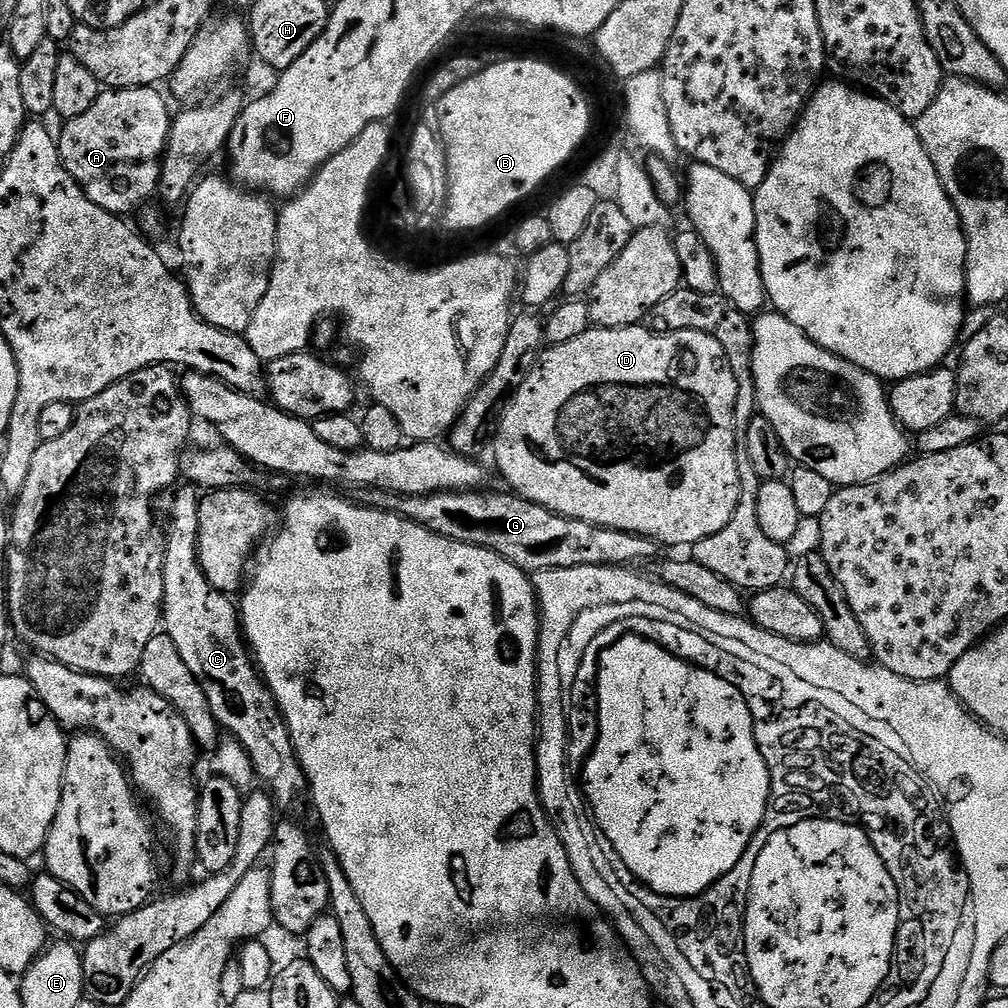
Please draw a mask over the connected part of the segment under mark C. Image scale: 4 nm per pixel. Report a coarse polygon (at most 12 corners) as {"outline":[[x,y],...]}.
{"outline":[[177,487],[162,628],[277,809],[308,780]]}

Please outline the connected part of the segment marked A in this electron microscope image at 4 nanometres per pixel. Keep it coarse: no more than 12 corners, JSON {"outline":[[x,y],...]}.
{"outline":[[109,88],[58,132],[64,169],[115,216],[160,186],[174,112]]}

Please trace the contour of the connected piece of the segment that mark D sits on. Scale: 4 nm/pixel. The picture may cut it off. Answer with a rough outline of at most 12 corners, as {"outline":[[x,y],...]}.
{"outline":[[698,330],[545,347],[494,429],[515,495],[691,546],[740,497]]}

